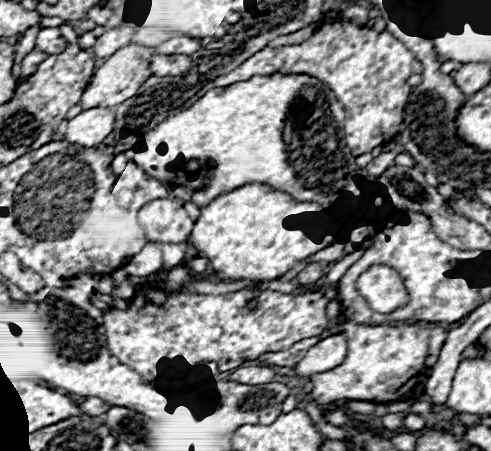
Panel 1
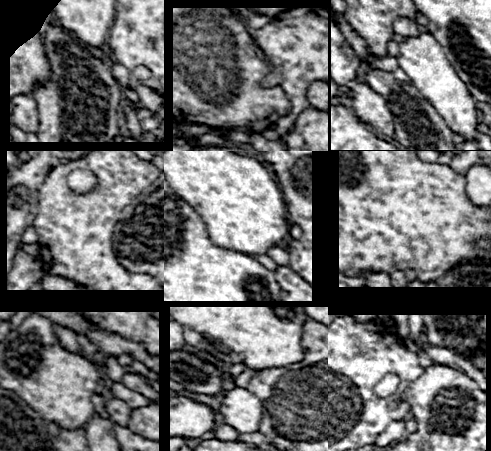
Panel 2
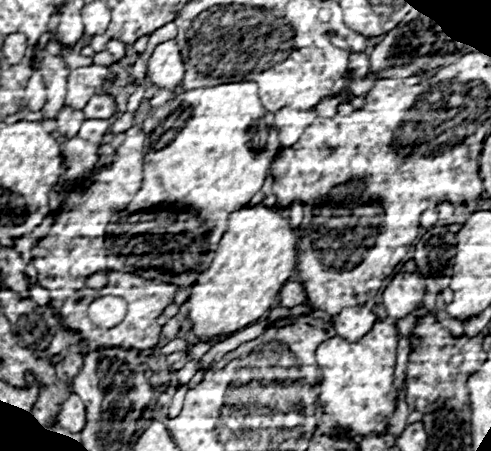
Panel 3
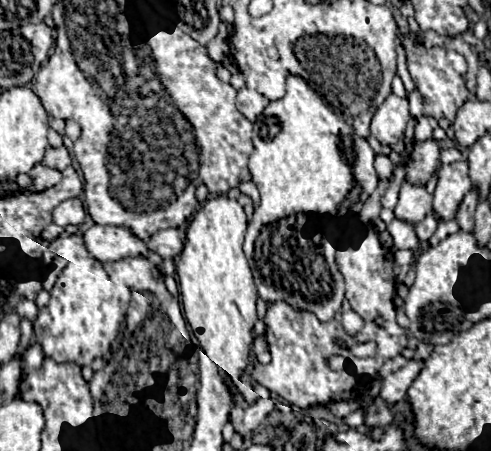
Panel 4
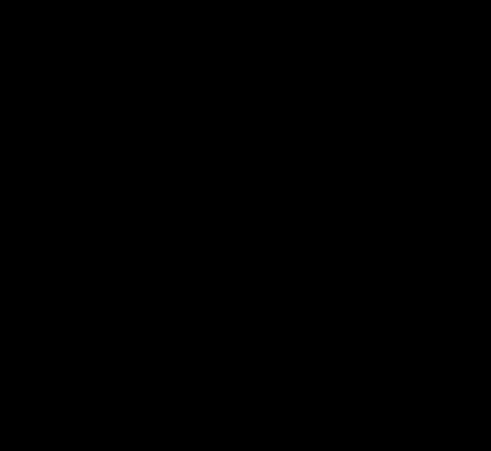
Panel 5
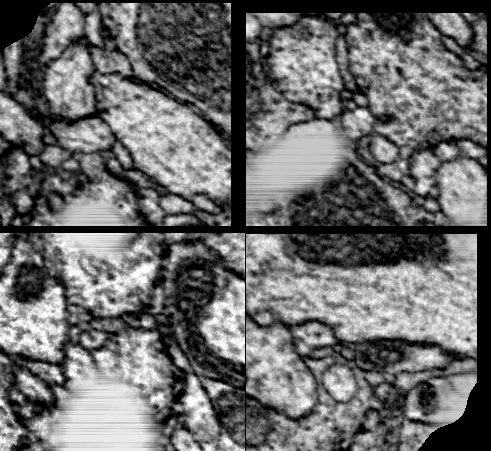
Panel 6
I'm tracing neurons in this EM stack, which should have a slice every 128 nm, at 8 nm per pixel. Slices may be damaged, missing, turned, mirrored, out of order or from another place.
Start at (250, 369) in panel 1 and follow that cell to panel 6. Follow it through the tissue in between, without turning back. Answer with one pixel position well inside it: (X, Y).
(357, 124)

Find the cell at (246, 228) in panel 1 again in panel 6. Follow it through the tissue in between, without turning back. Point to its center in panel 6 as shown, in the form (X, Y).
(170, 144)

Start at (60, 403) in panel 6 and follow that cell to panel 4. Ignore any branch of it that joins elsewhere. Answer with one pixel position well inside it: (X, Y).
(483, 160)

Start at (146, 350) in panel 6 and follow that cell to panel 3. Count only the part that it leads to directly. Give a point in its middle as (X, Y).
(92, 130)

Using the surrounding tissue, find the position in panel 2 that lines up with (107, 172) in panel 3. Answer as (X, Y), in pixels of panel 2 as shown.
(131, 335)

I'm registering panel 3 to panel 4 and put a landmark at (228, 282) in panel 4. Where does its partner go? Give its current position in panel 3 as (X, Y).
(221, 283)

